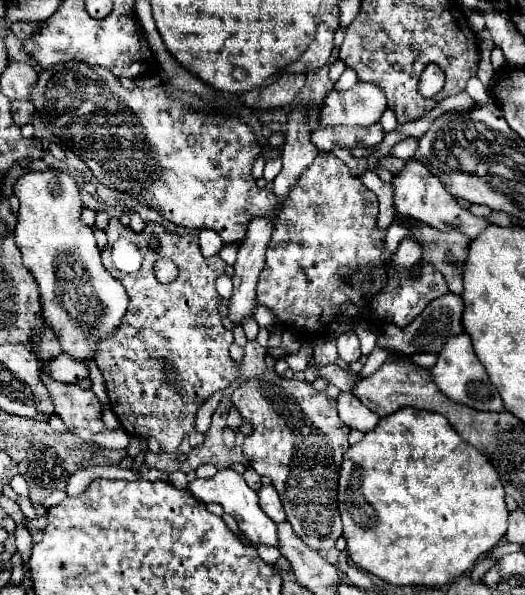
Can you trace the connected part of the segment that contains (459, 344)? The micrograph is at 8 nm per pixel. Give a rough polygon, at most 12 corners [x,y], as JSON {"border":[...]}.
{"border":[[466,332],[448,339],[432,372],[450,400],[502,412]]}

